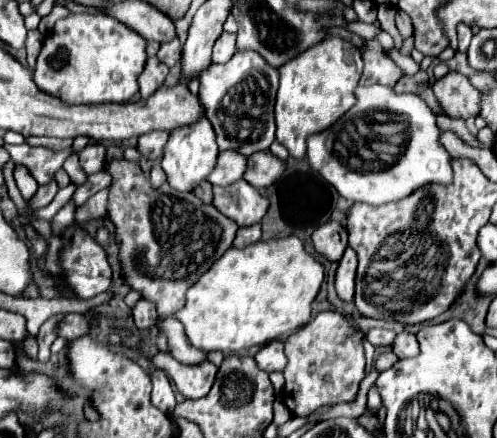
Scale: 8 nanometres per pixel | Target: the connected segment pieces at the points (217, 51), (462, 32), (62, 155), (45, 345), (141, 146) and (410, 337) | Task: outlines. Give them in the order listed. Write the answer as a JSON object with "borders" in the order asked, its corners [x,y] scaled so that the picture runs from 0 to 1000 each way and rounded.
{"borders":[[[[447,75],[431,103],[427,144],[455,144],[475,121],[475,75]]],[[[926,57],[922,62],[922,116],[926,121],[938,121],[942,116],[946,89],[950,89],[950,66],[942,57]]],[[[56,326],[8,329],[6,336],[16,345],[20,363],[28,372],[44,372],[56,381],[56,390],[68,400],[68,409],[80,422],[97,422],[101,413],[109,413],[109,395],[117,386],[125,386],[129,368],[141,354],[157,349],[157,345],[149,345],[149,336],[129,340],[129,345],[105,345],[97,336],[64,336]]],[[[113,719],[113,724],[101,724],[80,753],[76,756],[76,822],[93,826],[103,811],[101,792],[109,769],[113,769],[113,733],[121,728],[125,719]]],[[[302,299],[278,317],[278,345],[302,363],[302,368],[322,368],[322,354],[330,354],[330,326],[338,322],[338,299]]],[[[825,756],[801,760],[797,774],[793,774],[793,783],[789,783],[789,801],[801,811],[801,820],[813,820],[813,815],[837,815],[837,811],[845,806],[837,765],[825,760]]]]}

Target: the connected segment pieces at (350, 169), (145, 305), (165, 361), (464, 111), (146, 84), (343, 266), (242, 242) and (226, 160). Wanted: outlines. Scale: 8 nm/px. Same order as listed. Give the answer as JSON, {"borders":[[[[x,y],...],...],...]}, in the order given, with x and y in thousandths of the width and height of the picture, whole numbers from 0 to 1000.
{"borders":[[[[740,194],[716,203],[716,226],[716,240],[680,281],[620,313],[616,363],[628,390],[644,395],[692,454],[740,468],[813,454],[857,418],[909,422],[909,354],[885,326],[893,299],[877,285],[877,258],[849,221]]],[[[282,683],[282,687],[274,692],[274,701],[266,705],[266,715],[270,715],[274,747],[278,747],[282,756],[298,756],[302,747],[314,742],[314,724],[318,724],[318,715],[314,715],[314,696],[310,696],[306,687]]],[[[318,806],[306,820],[306,833],[318,842],[334,842],[342,865],[354,874],[354,888],[374,906],[374,911],[402,911],[419,902],[439,838],[410,820],[406,829],[394,833],[370,833],[358,829],[346,811],[338,806]]],[[[905,162],[897,176],[881,180],[869,208],[905,267],[938,272],[966,253],[966,208],[922,162]]],[[[298,135],[286,171],[278,176],[282,221],[298,226],[330,189],[334,171],[338,171],[338,148],[322,144],[322,135]]],[[[700,564],[684,591],[684,610],[676,619],[676,664],[688,687],[708,687],[712,683],[712,637],[716,637],[716,573]]],[[[511,509],[511,514],[499,514],[499,518],[483,518],[479,532],[475,532],[475,546],[471,546],[471,564],[495,564],[495,559],[507,559],[515,550],[523,550],[523,514]]],[[[443,345],[435,386],[419,404],[419,413],[427,422],[459,427],[459,422],[467,422],[467,418],[487,409],[487,400],[495,390],[495,377],[499,377],[499,358],[483,354],[479,345]]]]}

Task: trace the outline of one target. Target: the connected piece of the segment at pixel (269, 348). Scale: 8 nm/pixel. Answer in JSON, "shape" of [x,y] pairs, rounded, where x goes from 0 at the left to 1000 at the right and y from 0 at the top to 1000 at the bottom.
{"shape":[[[547,779],[539,788],[531,788],[519,806],[515,806],[515,829],[527,847],[547,852],[547,847],[567,847],[575,838],[575,811],[571,811],[571,788],[567,779]]]}

